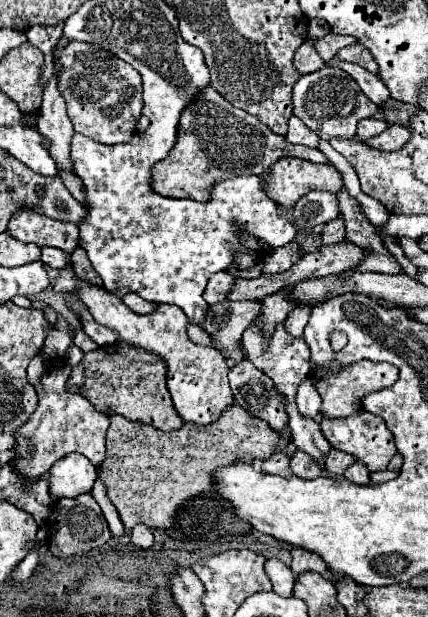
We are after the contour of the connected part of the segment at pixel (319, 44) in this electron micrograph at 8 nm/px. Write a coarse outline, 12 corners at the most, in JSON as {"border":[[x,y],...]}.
{"border":[[327,33],[309,39],[325,61],[335,57],[341,47],[357,43],[349,35]]}

